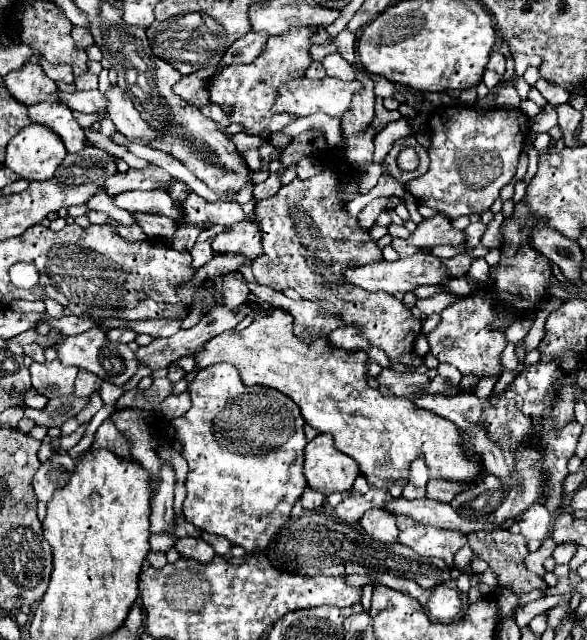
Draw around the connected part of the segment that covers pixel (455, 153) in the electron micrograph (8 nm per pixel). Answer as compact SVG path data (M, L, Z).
M457 107L447 109L441 115L433 115L429 147L431 167L421 179L413 179L405 187L423 205L437 209L449 219L471 213L481 215L491 209L501 187L515 177L527 133L529 119L517 109L493 109L479 113L469 107Z

